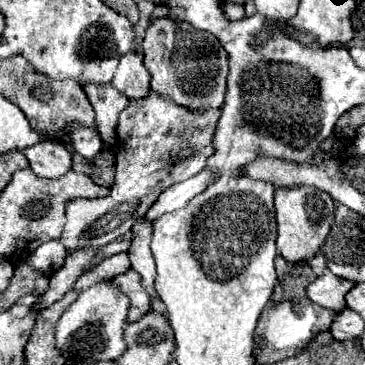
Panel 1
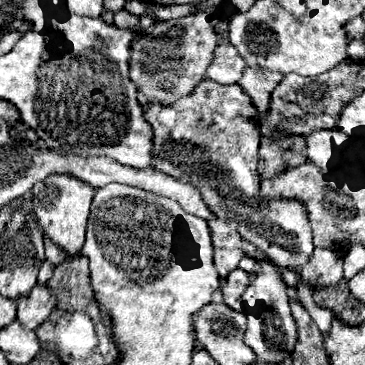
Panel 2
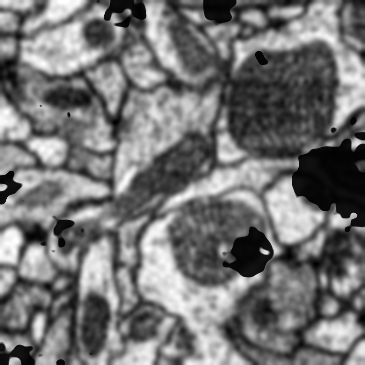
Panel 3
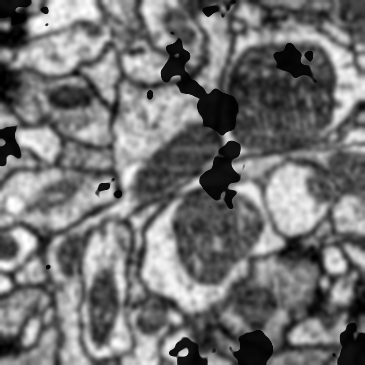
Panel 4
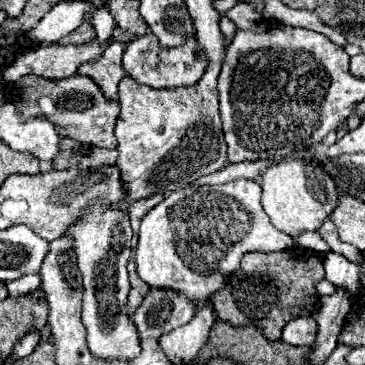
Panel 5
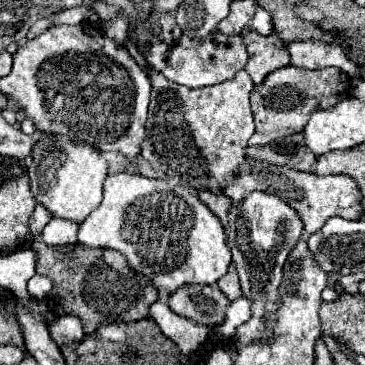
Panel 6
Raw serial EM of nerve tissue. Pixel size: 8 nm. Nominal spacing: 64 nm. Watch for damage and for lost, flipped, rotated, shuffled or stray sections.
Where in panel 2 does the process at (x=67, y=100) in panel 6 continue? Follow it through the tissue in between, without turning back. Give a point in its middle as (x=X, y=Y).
(x=71, y=79)

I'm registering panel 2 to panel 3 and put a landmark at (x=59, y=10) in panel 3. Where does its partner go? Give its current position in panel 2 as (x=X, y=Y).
(x=299, y=14)

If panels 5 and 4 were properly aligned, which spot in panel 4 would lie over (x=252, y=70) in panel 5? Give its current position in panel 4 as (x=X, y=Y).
(x=255, y=69)

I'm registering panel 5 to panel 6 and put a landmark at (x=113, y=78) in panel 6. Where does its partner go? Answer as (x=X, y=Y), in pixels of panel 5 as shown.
(x=249, y=80)

